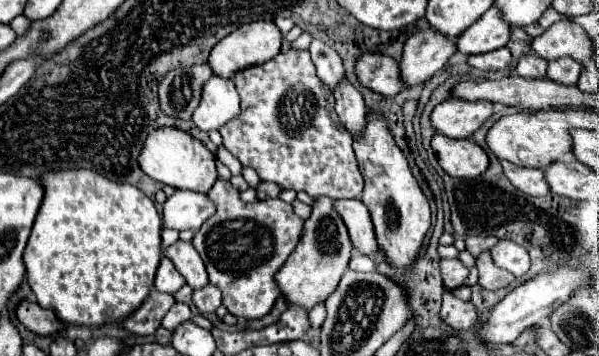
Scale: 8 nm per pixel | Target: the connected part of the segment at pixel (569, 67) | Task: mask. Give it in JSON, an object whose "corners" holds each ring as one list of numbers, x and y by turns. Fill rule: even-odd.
{"corners":[[561,57,557,61,551,61,547,67,547,77,563,85,577,85,579,73,581,73,581,63,571,57]]}

